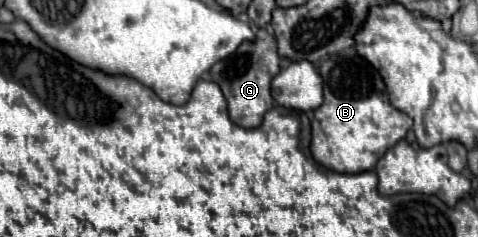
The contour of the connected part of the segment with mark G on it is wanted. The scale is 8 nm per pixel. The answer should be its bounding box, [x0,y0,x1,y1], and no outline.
[210,30,280,128]

